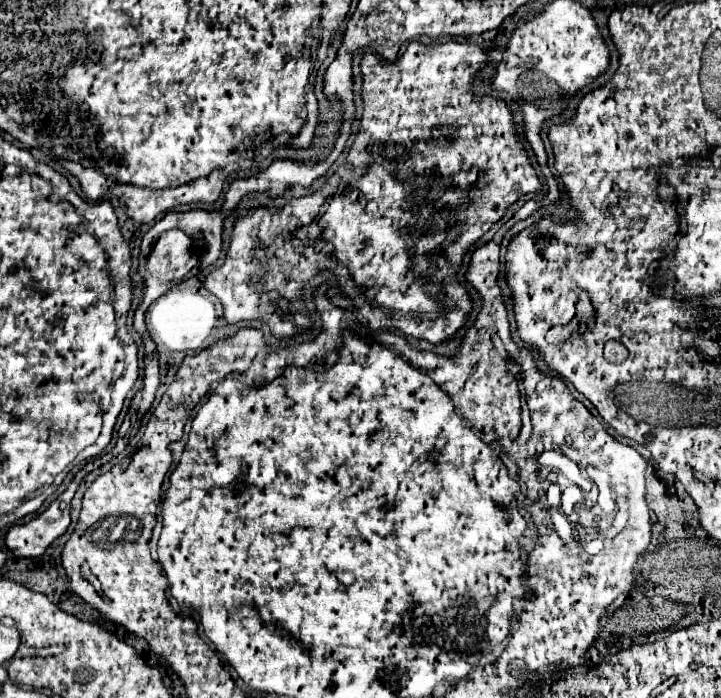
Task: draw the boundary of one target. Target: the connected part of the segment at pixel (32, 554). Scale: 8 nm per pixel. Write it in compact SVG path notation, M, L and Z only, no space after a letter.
M60 500L52 502L50 508L36 516L34 520L26 522L26 524L16 524L10 528L10 532L6 534L6 546L8 550L14 552L14 556L18 558L36 558L36 556L42 556L46 552L46 548L58 538L62 536L70 526L70 506L64 506Z

